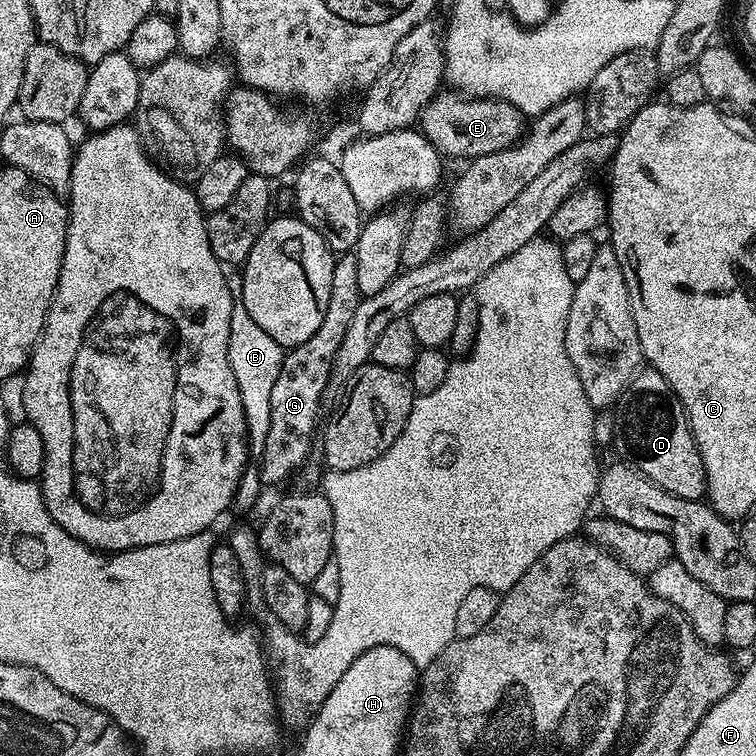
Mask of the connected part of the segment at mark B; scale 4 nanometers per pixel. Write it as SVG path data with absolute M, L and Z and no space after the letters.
M243 275L228 276L228 285L233 299L230 314L230 342L228 343L228 357L230 370L234 370L234 382L238 382L238 394L242 394L242 410L246 414L246 437L248 451L253 457L259 458L266 446L266 434L270 431L270 394L274 382L278 378L278 370L282 370L285 349L280 347L246 310L243 300L239 299L244 285Z

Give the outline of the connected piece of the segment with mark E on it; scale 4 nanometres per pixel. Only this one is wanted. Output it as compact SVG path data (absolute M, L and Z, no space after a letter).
M441 90L421 110L418 131L439 150L441 157L475 158L517 144L526 131L526 117L505 100L493 100L487 96L473 98L455 90Z

